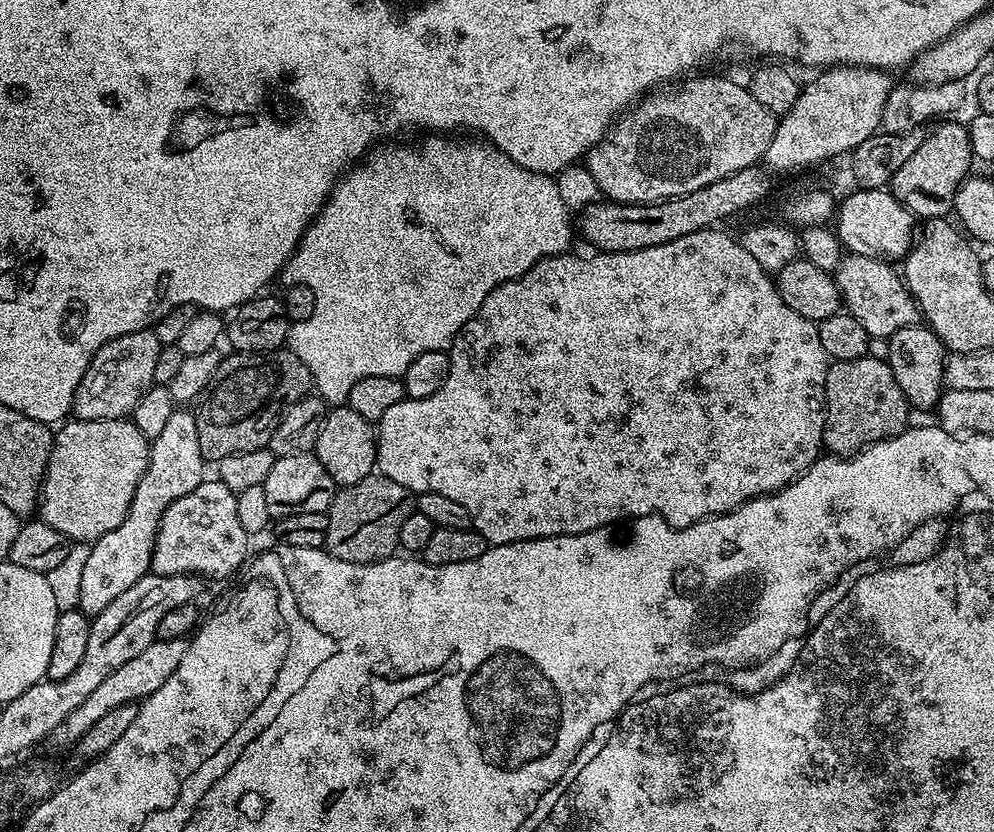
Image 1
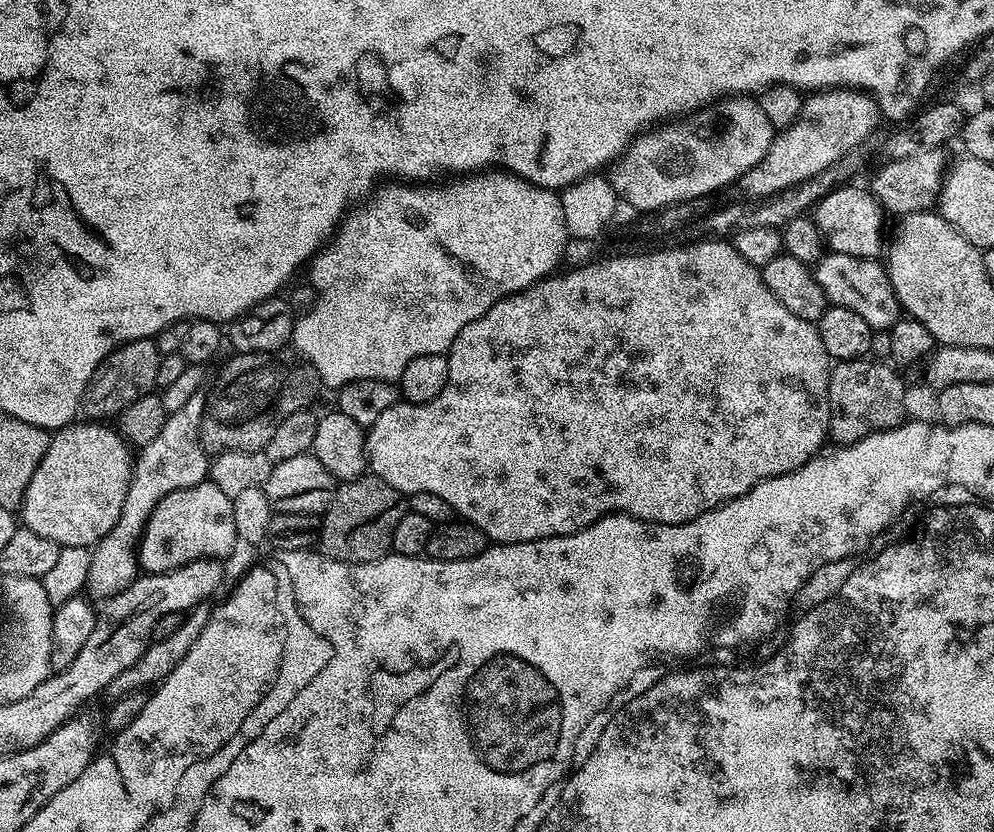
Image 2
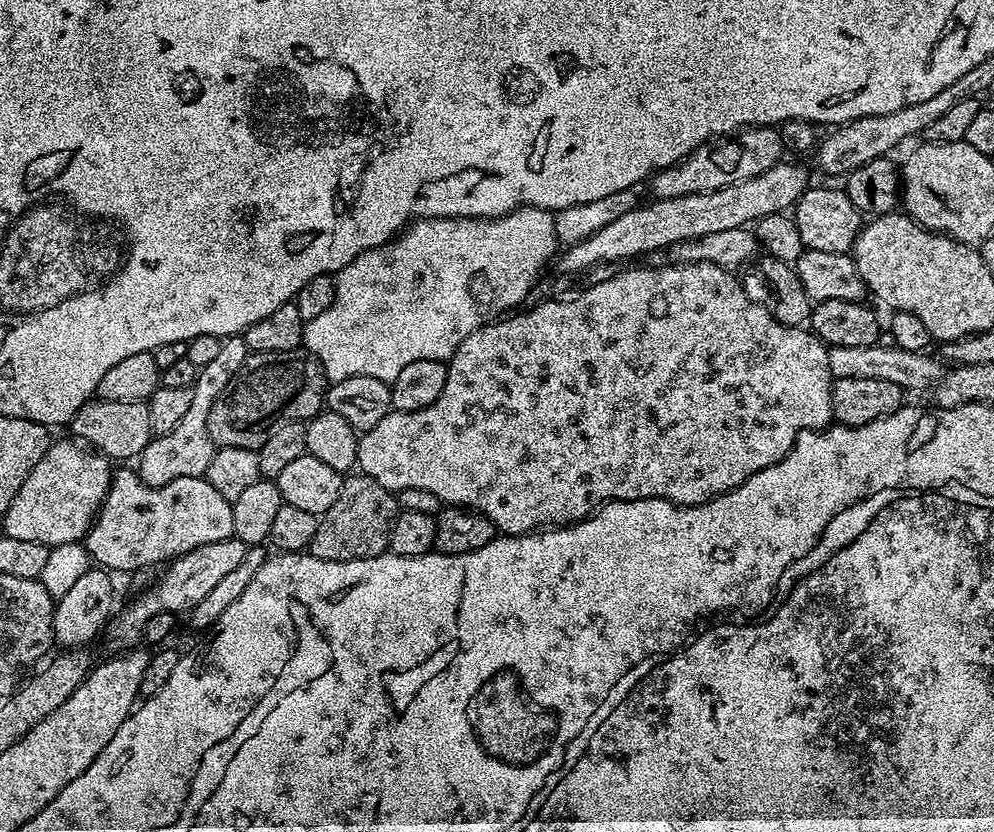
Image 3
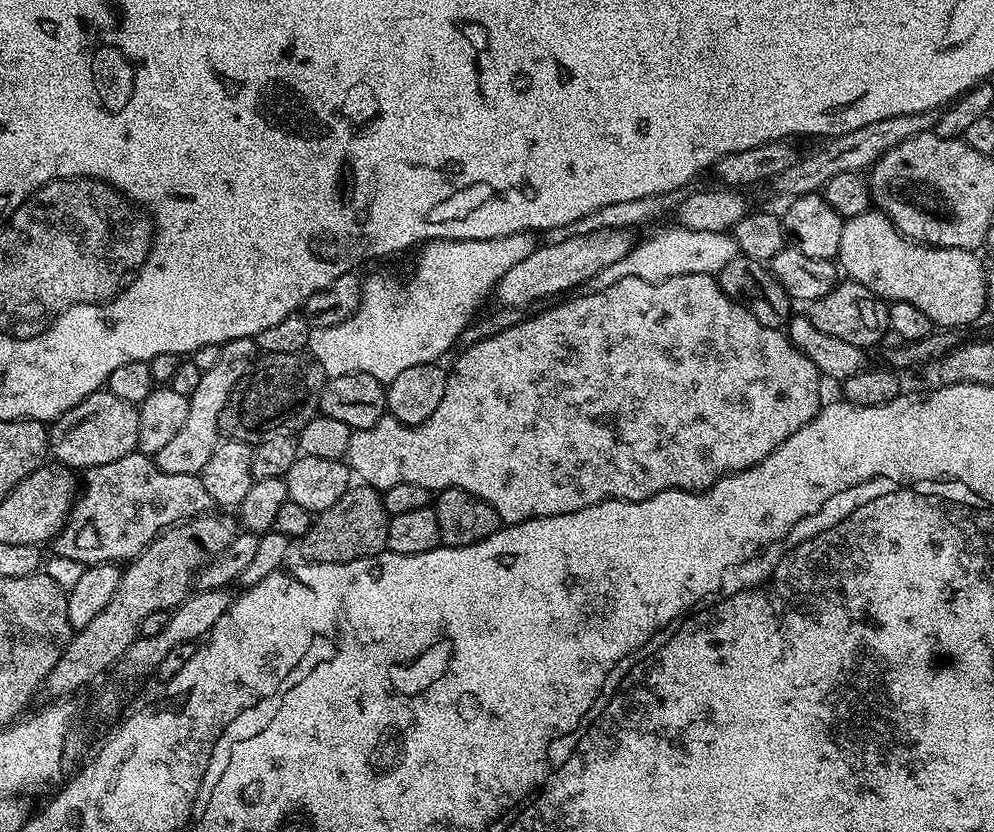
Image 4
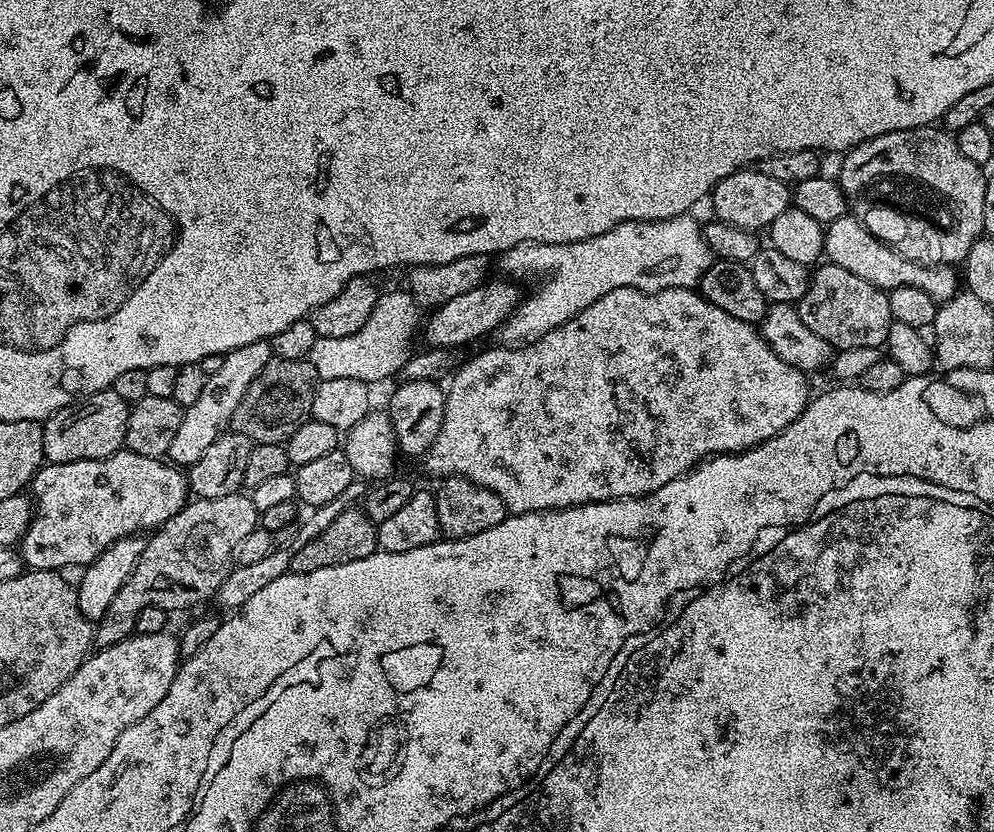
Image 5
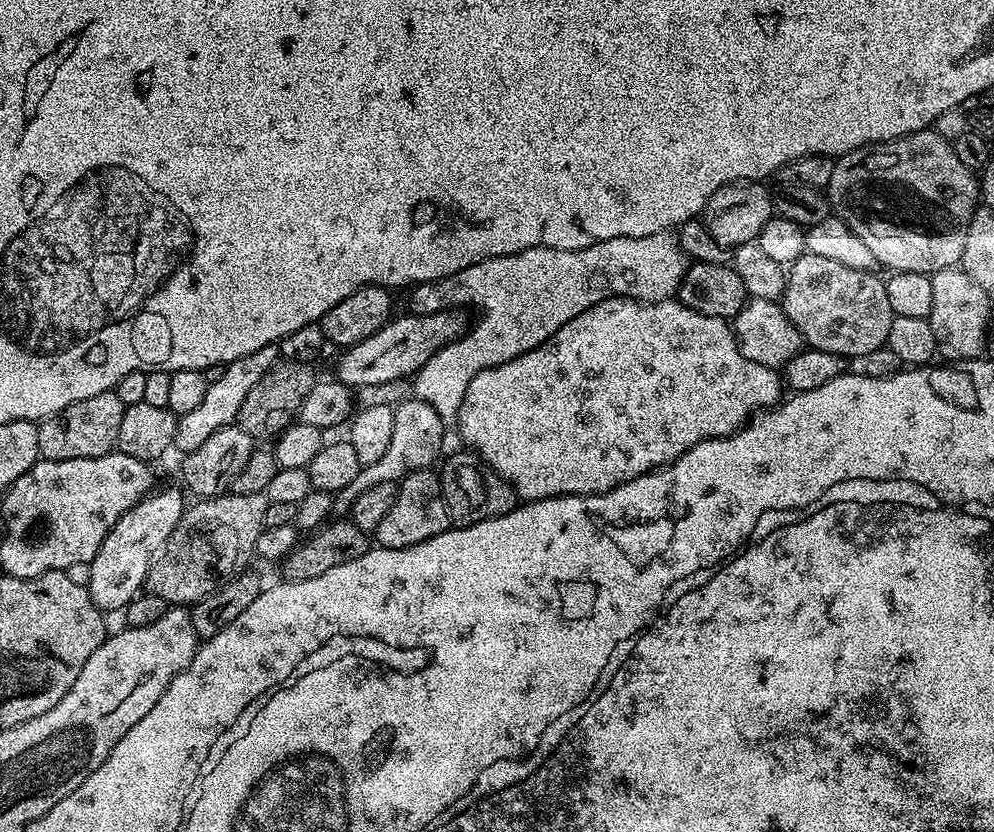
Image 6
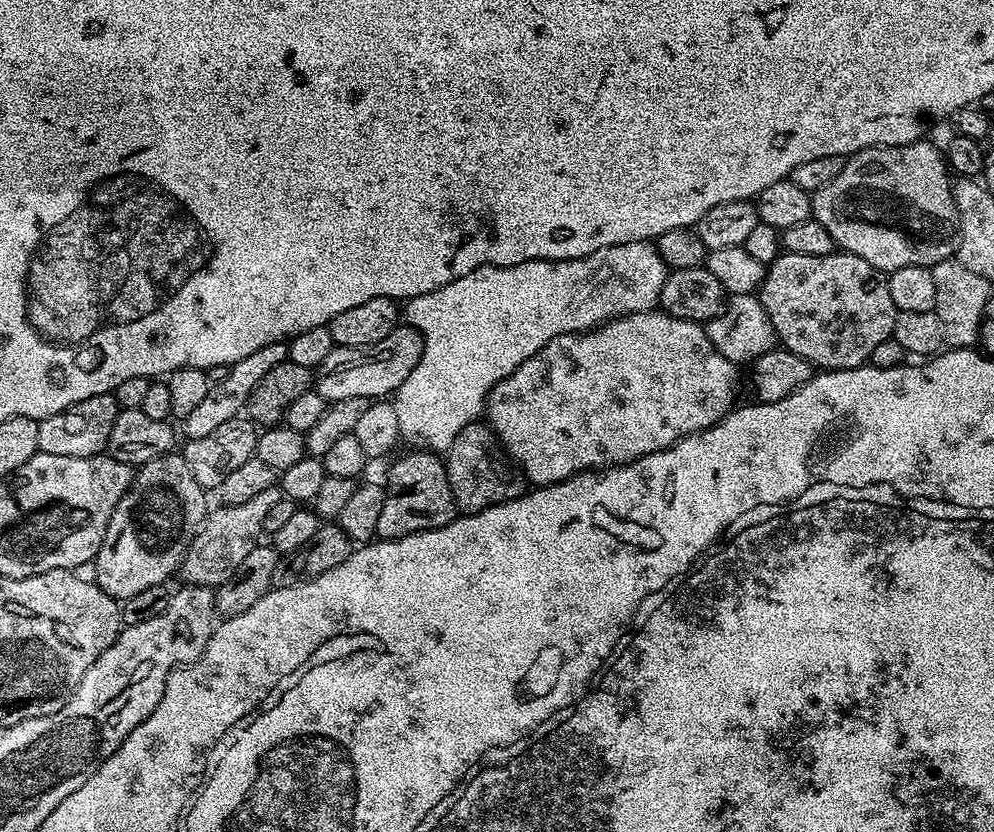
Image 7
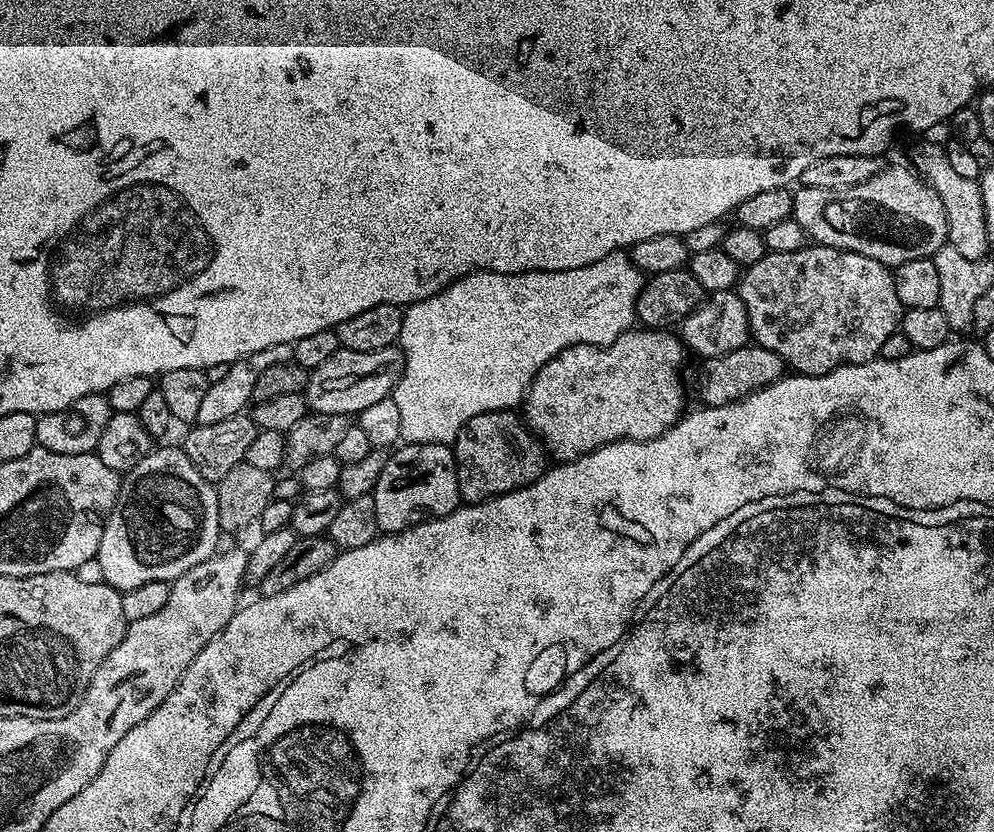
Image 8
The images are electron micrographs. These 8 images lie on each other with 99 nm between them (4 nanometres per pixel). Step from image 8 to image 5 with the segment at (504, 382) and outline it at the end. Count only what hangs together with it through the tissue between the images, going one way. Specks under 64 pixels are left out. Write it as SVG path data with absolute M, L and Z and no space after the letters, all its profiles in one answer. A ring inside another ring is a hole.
M685 214L675 216L669 220L631 220L630 222L622 222L618 226L614 226L606 234L598 234L594 238L586 238L582 242L570 242L569 244L551 244L550 242L518 242L518 246L510 246L510 250L499 253L500 268L505 277L511 278L516 282L525 282L531 276L544 276L544 281L533 290L532 293L525 295L521 299L520 305L514 310L514 314L510 314L510 318L500 329L498 336L501 336L503 343L508 346L519 346L527 344L530 340L537 340L545 336L550 330L554 330L558 326L562 326L570 318L574 318L578 314L582 314L582 310L586 310L586 306L594 306L594 302L598 302L598 298L602 298L602 294L610 294L610 290L615 288L637 288L643 292L657 292L658 290L670 290L671 288L696 288L700 283L702 274L706 274L706 270L712 265L714 259L710 246L704 237L704 229L701 221L695 220L695 215Z

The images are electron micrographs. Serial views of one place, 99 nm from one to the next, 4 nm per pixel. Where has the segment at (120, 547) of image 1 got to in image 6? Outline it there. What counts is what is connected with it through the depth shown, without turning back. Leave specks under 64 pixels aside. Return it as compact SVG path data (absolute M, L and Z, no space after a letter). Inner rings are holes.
M271 344L262 346L262 350L254 350L254 354L246 354L234 362L225 364L222 378L218 378L218 382L208 386L202 402L194 410L190 410L190 414L177 419L172 439L175 451L187 454L198 450L198 446L203 446L217 430L222 430L222 426L237 423L240 419L242 402L246 402L246 394L250 394L251 388L266 375L266 370L270 370L270 366L274 366L279 359L281 359L279 347Z

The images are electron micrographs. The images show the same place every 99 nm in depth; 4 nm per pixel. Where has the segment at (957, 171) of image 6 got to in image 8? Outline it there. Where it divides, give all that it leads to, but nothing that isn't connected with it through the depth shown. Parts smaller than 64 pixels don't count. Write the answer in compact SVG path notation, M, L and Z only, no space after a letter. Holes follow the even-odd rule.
M896 164L887 168L866 182L849 188L797 187L792 198L791 219L802 226L809 241L828 248L857 252L893 270L911 260L926 260L935 256L936 251L948 243L942 198L938 198L924 177L911 167L908 169Z

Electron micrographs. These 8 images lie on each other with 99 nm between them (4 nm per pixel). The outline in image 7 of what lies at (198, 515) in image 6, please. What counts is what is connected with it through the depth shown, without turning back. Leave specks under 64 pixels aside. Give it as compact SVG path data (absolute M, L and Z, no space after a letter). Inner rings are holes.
M279 485L266 487L256 498L250 498L240 504L229 504L211 509L205 517L195 538L185 549L185 558L181 561L182 574L187 585L202 585L217 588L233 576L234 571L242 564L250 550L256 548L264 534L267 512L284 499Z

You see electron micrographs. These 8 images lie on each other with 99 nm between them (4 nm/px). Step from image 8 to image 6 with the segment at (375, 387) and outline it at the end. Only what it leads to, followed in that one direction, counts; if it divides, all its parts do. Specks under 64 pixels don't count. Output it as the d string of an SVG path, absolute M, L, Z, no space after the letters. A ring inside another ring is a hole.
M460 310L435 312L421 316L407 315L397 315L381 326L377 332L370 334L370 338L343 349L339 353L340 361L336 364L335 379L355 390L362 386L378 386L382 382L394 382L415 377L423 364L430 362L430 358L434 358L434 354L438 354L442 346L463 336L470 324L470 320L464 317L465 313Z

